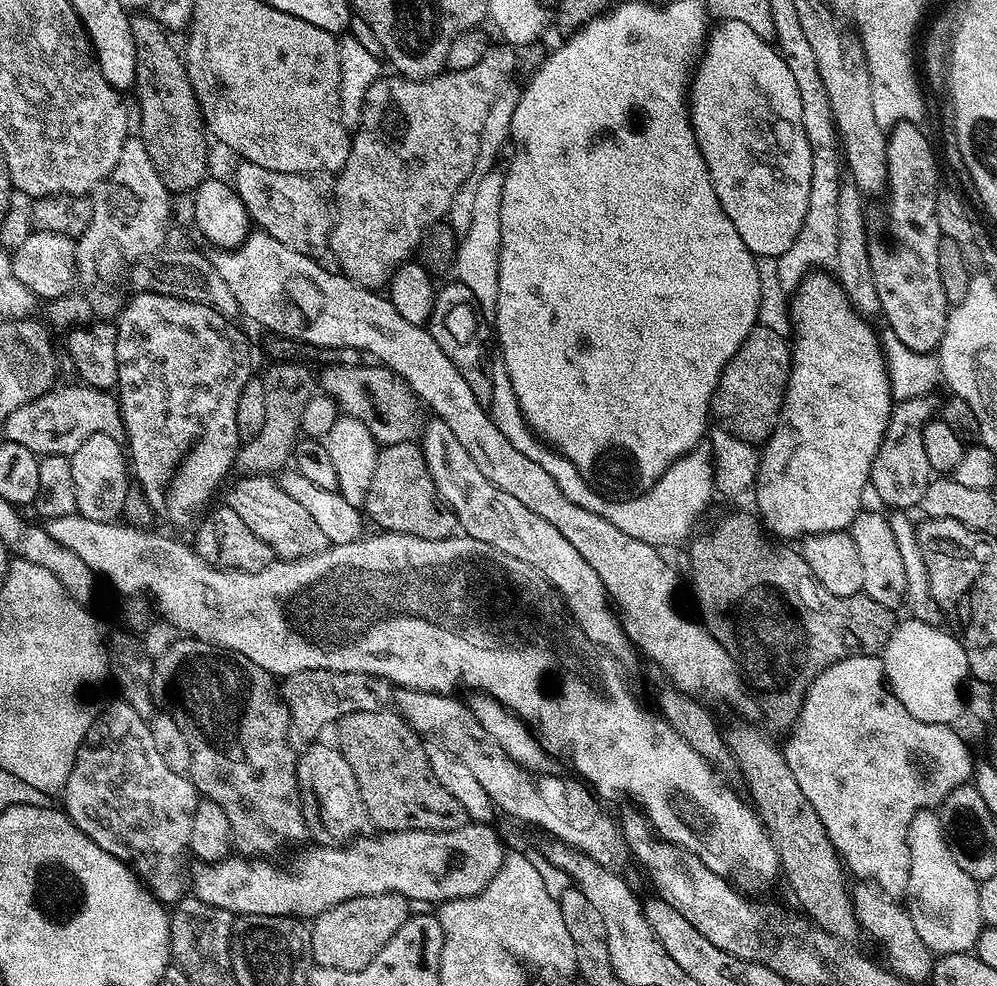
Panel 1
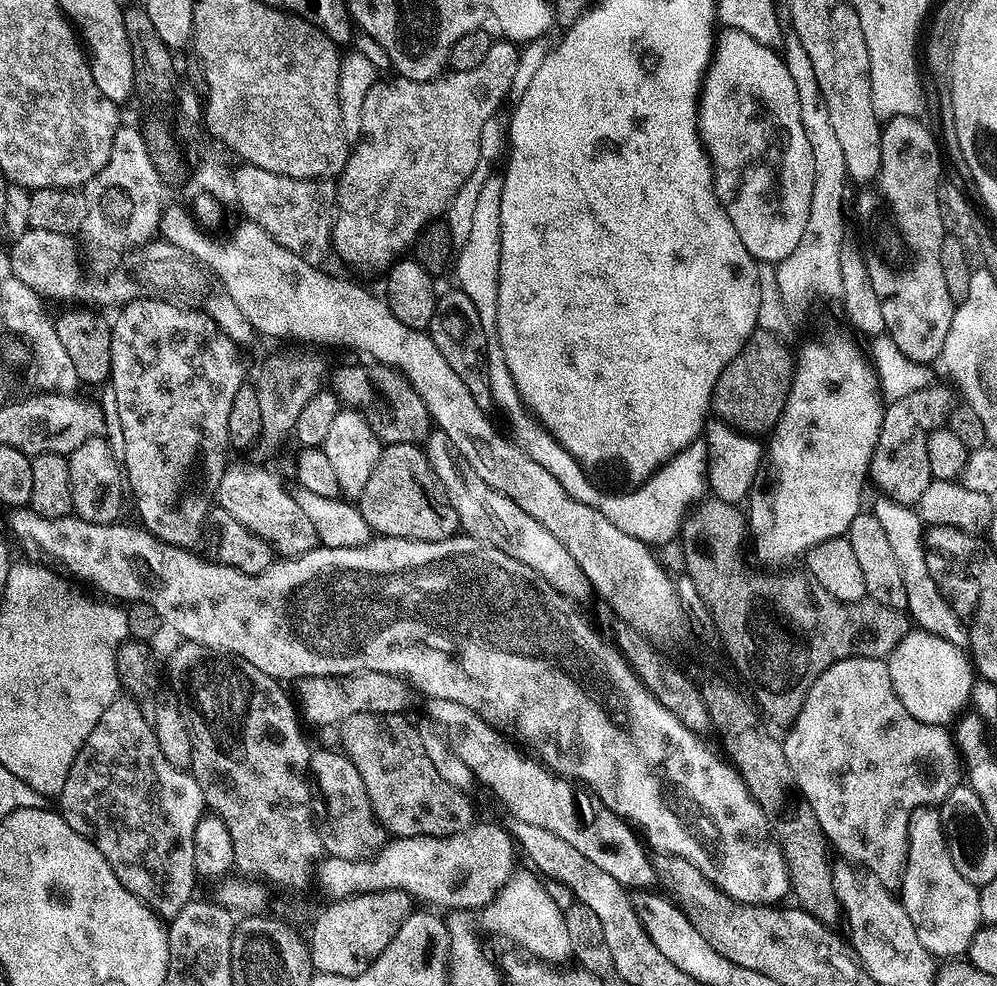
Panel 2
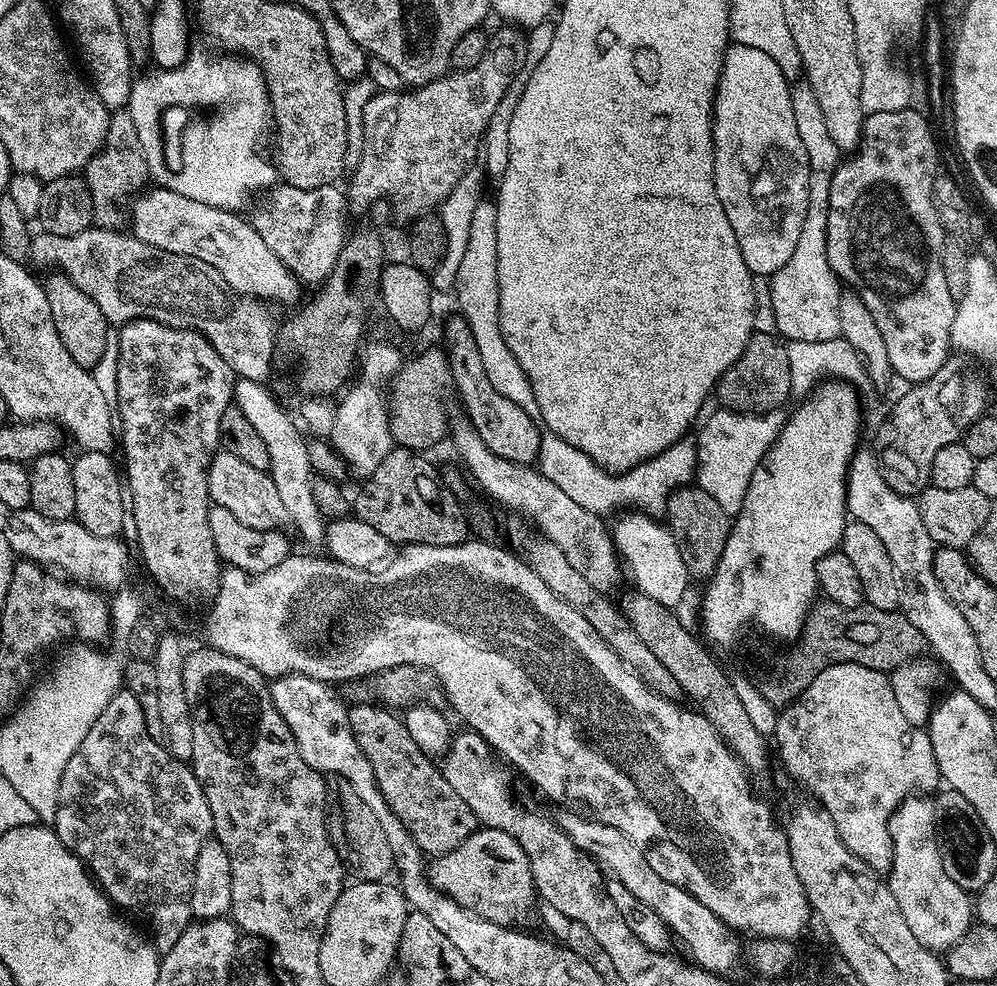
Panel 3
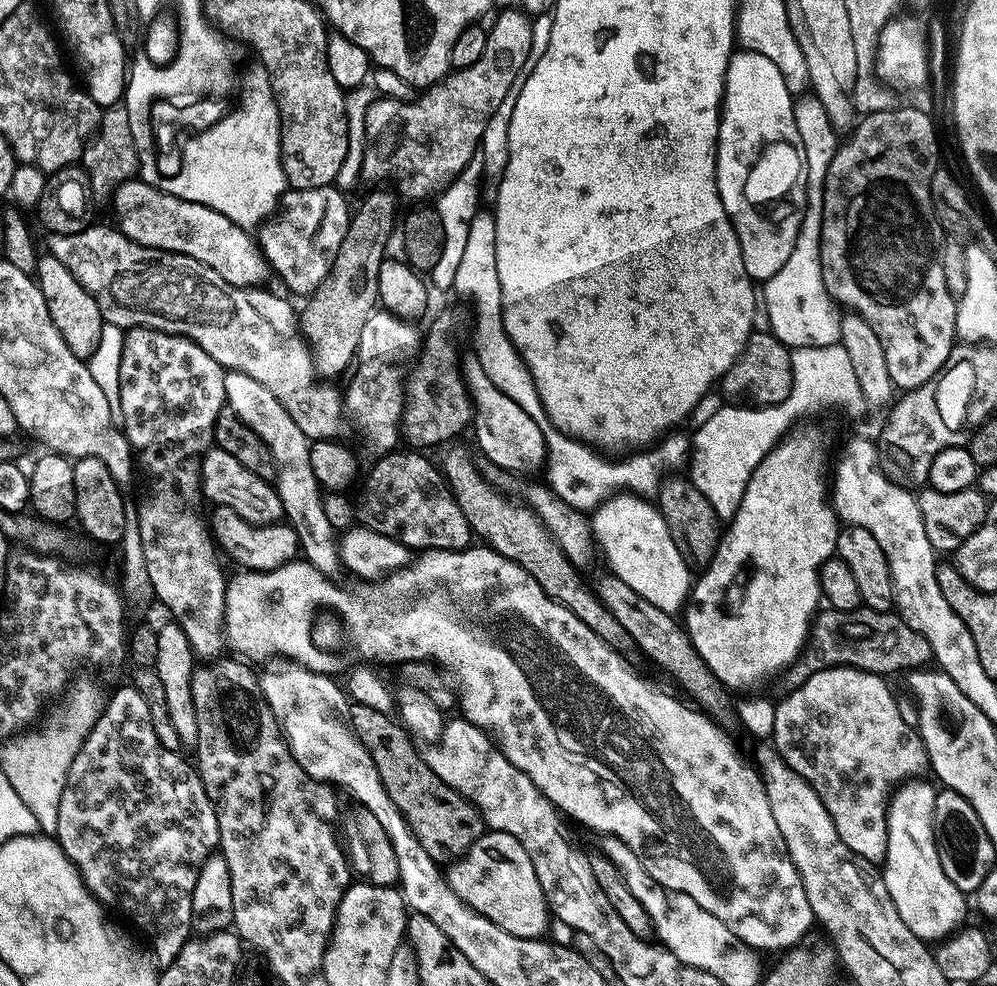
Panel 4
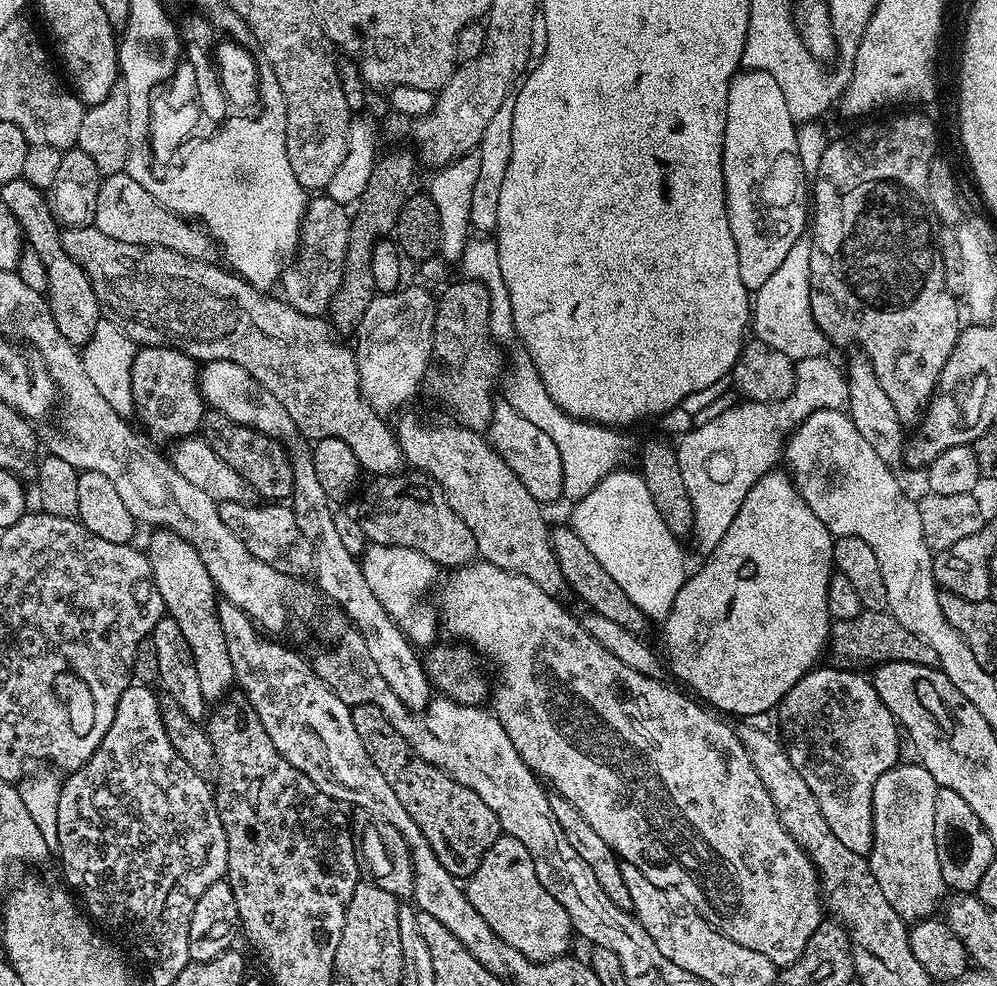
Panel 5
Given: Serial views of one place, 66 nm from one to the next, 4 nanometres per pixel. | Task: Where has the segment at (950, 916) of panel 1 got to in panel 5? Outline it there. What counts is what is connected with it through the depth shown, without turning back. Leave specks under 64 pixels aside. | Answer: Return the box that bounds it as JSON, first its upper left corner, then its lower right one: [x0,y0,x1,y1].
[866,763,946,922]

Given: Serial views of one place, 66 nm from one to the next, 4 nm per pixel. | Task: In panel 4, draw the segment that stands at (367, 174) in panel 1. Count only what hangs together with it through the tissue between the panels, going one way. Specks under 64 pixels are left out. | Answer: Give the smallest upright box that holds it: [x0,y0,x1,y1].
[364,6,532,202]

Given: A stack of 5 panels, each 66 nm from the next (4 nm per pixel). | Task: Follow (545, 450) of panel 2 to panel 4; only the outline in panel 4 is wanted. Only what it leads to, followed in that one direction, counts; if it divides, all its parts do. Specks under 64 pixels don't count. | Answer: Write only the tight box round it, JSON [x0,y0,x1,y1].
[453,210,690,510]

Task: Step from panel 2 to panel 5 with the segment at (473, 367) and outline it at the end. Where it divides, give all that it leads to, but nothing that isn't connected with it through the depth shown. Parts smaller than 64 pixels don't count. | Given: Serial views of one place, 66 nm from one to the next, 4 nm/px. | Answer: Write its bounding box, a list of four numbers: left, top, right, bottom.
[486,402,564,506]

